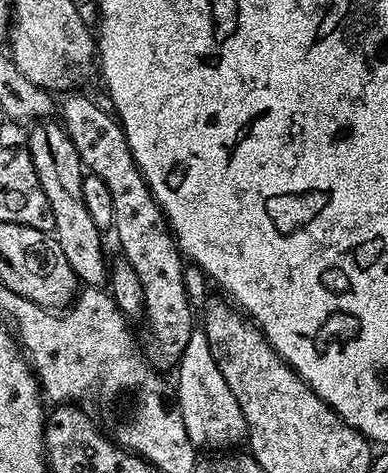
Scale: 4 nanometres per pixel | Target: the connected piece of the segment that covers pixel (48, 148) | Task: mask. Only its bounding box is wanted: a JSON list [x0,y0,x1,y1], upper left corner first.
[24,118,108,288]

